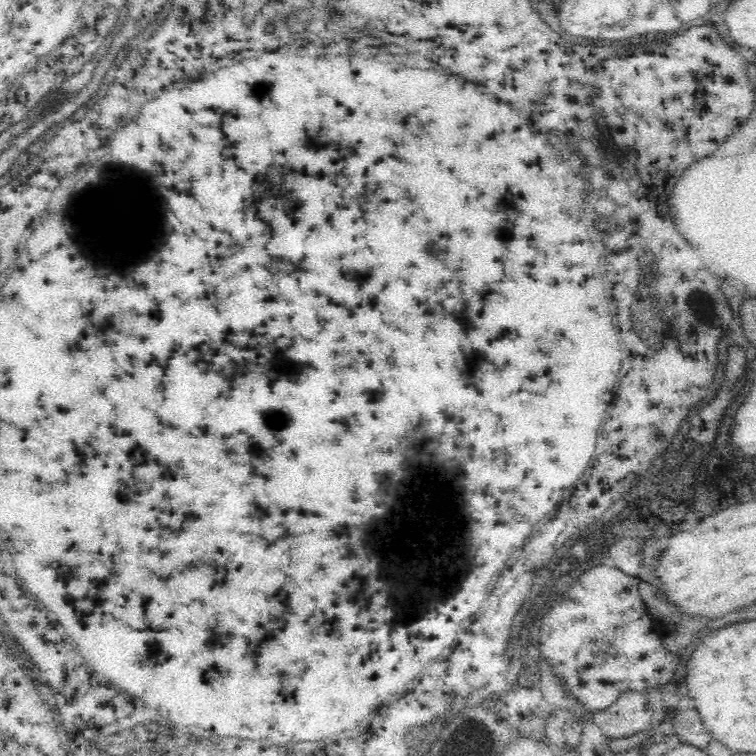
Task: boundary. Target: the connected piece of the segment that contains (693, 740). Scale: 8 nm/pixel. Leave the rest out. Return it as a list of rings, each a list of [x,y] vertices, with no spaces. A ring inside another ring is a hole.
[[[676,709],[676,714],[672,720],[675,737],[680,743],[688,743],[699,749],[706,749],[709,742],[714,738],[706,732],[704,724],[698,718],[698,711]]]

